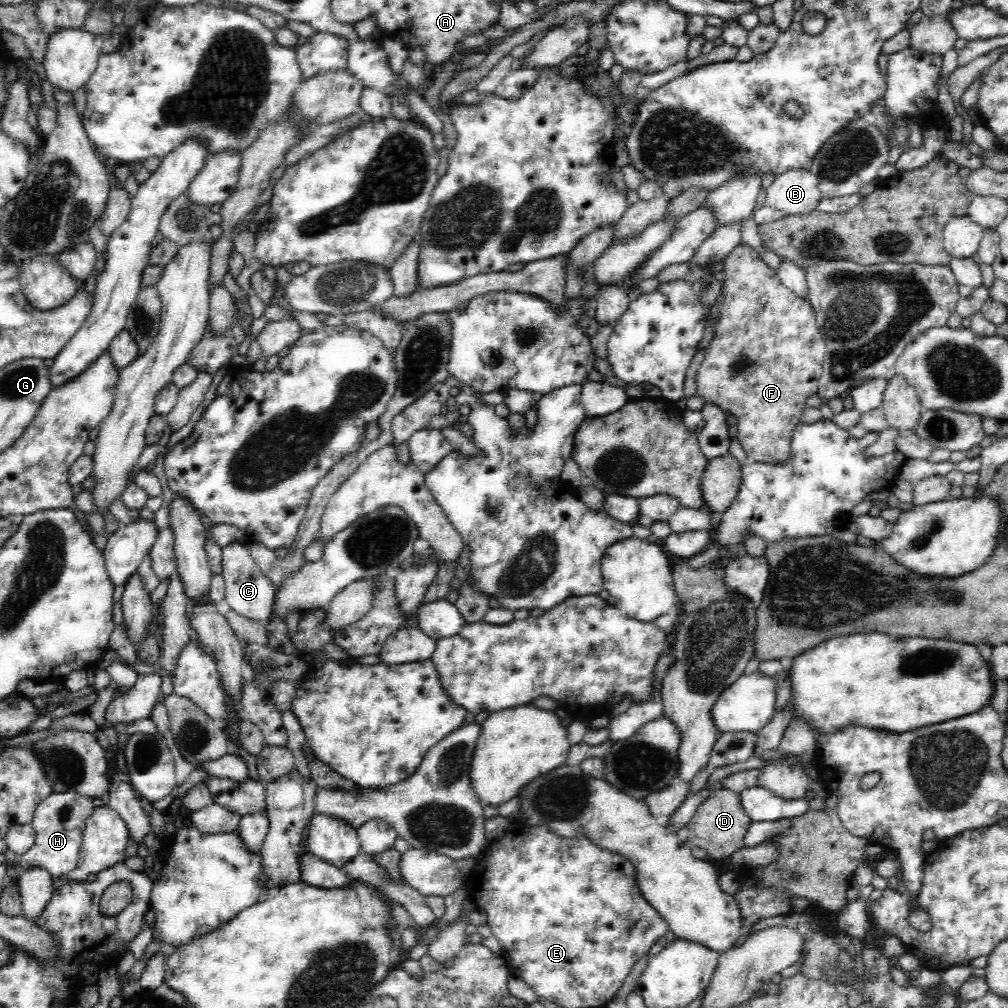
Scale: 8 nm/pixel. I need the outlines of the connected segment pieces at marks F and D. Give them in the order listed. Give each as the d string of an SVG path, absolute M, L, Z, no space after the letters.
M740 240L723 266L720 314L715 335L696 373L697 396L736 416L737 438L746 453L747 464L784 464L790 460L791 436L806 410L804 402L818 390L826 350L824 340L809 301L786 288L777 272L769 268L755 250Z
M722 788L710 795L698 807L692 820L686 826L684 838L691 847L702 848L706 851L708 858L720 861L730 857L744 846L744 836L750 823L750 817L742 809L740 795L730 789Z

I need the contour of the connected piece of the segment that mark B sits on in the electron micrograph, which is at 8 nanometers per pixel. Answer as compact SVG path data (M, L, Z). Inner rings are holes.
M808 168L788 169L769 186L764 204L786 217L810 214L823 198L818 183L818 177Z

